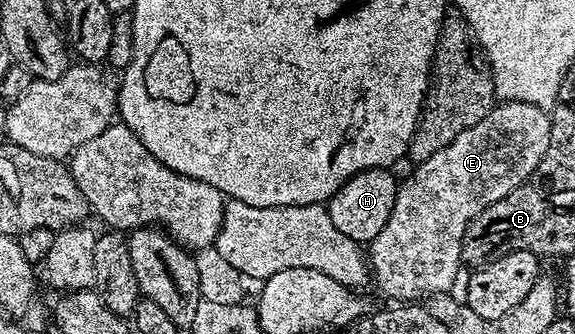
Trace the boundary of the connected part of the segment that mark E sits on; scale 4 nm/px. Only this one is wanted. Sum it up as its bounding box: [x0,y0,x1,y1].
[368,101,551,300]

